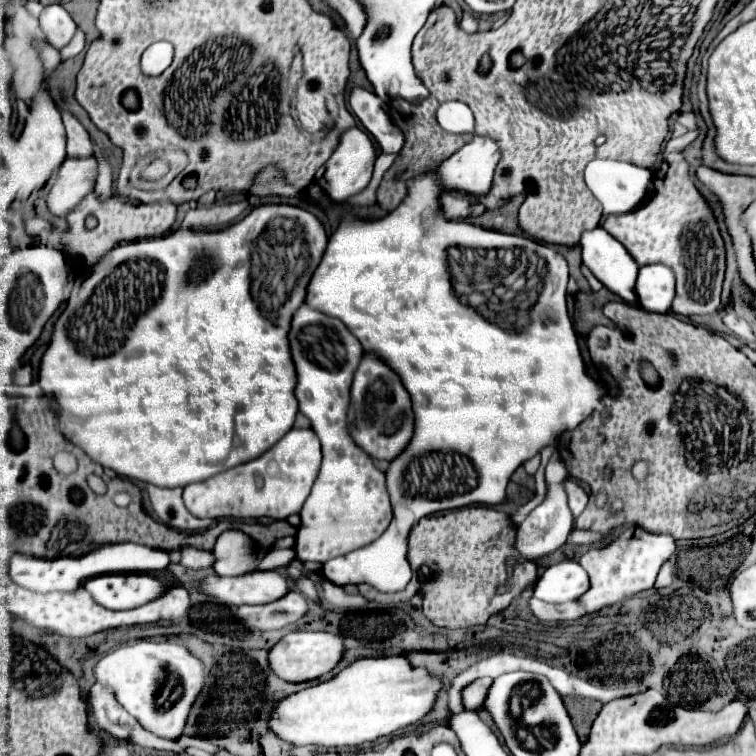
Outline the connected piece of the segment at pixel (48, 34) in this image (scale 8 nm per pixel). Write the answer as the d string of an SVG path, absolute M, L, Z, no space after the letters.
M59 4L45 6L39 16L39 24L41 24L45 38L51 40L55 48L63 48L65 44L69 44L69 40L73 38L77 30L77 24L69 16L69 12Z

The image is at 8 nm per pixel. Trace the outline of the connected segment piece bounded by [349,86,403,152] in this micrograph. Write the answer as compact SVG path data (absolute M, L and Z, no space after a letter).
M355 86L349 96L353 114L363 122L363 126L375 136L381 152L399 152L403 148L403 132L391 122L383 100L375 92Z

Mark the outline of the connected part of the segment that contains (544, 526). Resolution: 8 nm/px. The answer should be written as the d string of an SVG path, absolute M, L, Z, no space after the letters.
M555 452L545 468L545 478L547 478L547 486L549 486L549 492L547 492L547 498L543 500L543 504L539 504L527 518L525 522L517 528L517 540L515 540L515 552L523 558L523 560L529 560L529 562L535 562L539 558L545 558L549 554L553 554L557 548L561 548L567 540L567 534L571 532L571 524L573 524L573 518L571 518L571 510L567 506L567 496L565 496L565 490L563 490L563 480L567 478L567 470L565 470L565 464L561 460L561 456Z

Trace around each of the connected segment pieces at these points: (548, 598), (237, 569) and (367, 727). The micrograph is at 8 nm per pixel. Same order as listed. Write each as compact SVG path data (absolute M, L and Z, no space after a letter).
M563 560L559 564L549 566L535 582L535 598L553 604L577 600L587 590L587 572L575 560Z
M225 530L213 548L215 572L219 576L239 576L255 570L267 554L265 548L255 548L255 542L241 530Z
M403 656L359 658L329 680L279 700L267 728L291 746L359 746L415 724L433 706L441 682L425 668L413 668Z

